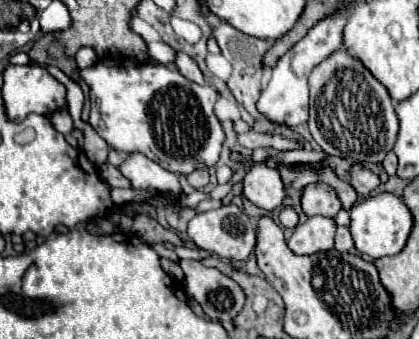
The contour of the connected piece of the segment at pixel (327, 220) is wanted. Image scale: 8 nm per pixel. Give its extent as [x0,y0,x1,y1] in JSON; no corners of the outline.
[288,215,336,255]

